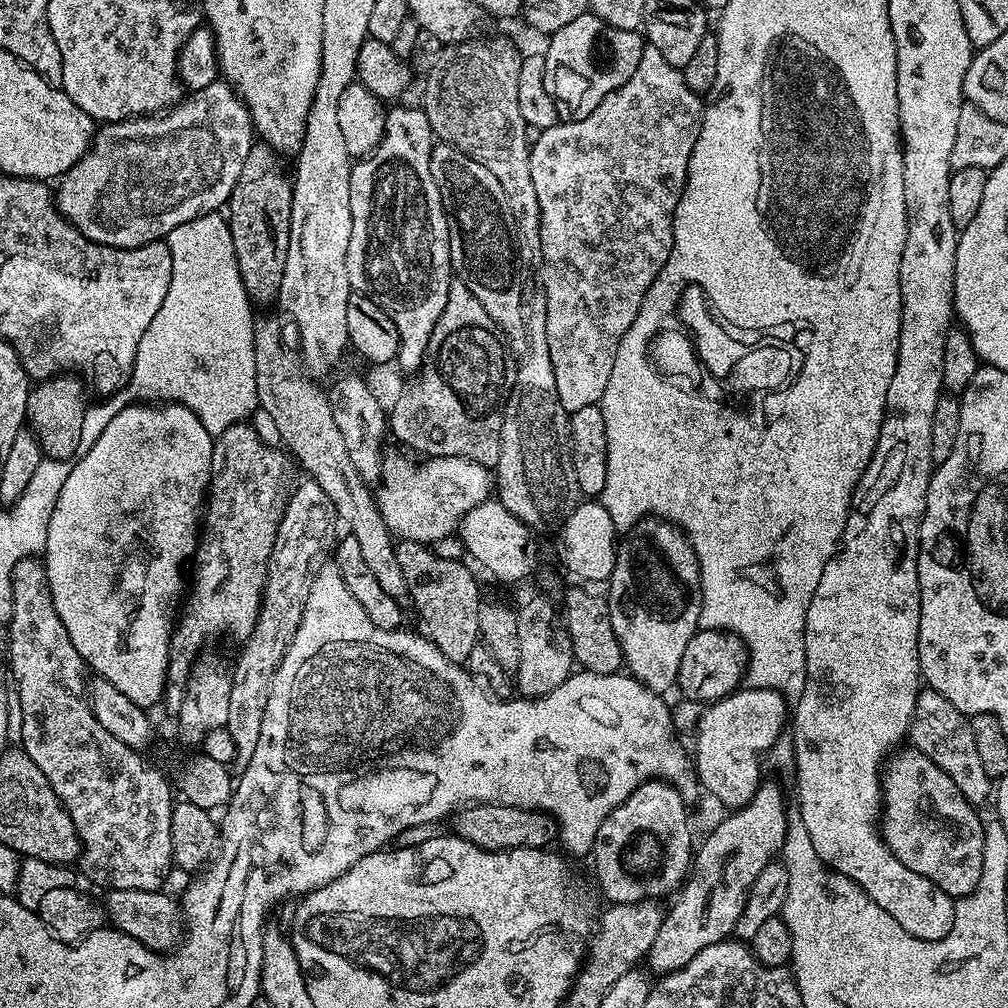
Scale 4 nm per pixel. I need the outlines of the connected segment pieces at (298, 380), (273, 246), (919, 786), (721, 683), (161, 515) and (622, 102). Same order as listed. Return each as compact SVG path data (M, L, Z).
M259 319L255 325L255 394L259 407L273 417L285 449L290 454L292 452L307 471L305 473L318 482L322 490L326 490L326 498L330 498L339 523L343 527L345 524L350 535L358 538L366 567L374 574L374 578L378 578L382 590L386 590L386 594L390 594L390 598L400 605L407 605L410 597L402 566L396 557L394 537L376 506L373 491L350 459L345 441L334 421L327 393L324 390L322 392L304 371L299 351L283 342L278 323Z
M263 142L253 143L250 154L246 154L246 163L242 166L242 174L238 174L238 182L234 182L234 190L226 205L226 219L230 238L234 242L234 254L238 262L238 270L242 274L244 289L253 305L268 304L277 299L282 286L282 270L286 270L286 250L290 250L290 210L292 209L292 180L284 173L280 165L281 157L275 148Z
M904 746L889 755L882 768L884 845L914 874L922 874L953 898L968 896L982 878L985 821L958 786L926 754Z
M700 628L694 634L694 638L690 638L690 642L686 642L686 651L682 653L682 666L678 666L678 678L676 679L678 692L681 692L688 699L685 701L695 702L700 706L715 702L723 696L732 695L733 692L741 687L746 676L747 666L748 650L739 638L723 630Z
M167 402L129 404L118 414L114 414L114 418L110 418L106 430L102 430L102 435L98 437L98 442L94 442L94 446L90 446L90 450L83 452L73 463L70 476L63 483L57 505L50 515L49 532L46 534L42 559L50 594L54 598L54 610L58 610L58 618L62 618L62 626L66 626L66 634L70 634L70 642L74 642L74 650L78 650L85 665L91 671L93 668L99 679L111 682L118 690L122 690L122 694L126 694L126 698L130 698L130 702L145 710L151 709L151 704L161 703L166 687L172 629L178 616L182 589L186 584L186 565L196 550L198 533L202 527L202 509L206 504L208 479L212 476L213 443L214 438L208 433L206 426L202 426L199 418L186 406Z
M645 43L642 59L638 61L638 70L630 74L630 82L626 82L618 90L606 94L602 102L586 118L581 120L565 120L554 126L543 129L538 142L530 147L530 179L534 181L534 191L538 194L538 210L540 211L540 247L538 255L544 259L544 269L540 276L544 279L542 291L546 298L546 338L550 346L550 362L554 366L554 382L558 386L558 398L564 411L571 414L582 410L582 406L599 404L606 390L606 382L610 382L610 370L614 370L614 358L618 354L618 346L630 326L634 326L634 318L638 318L638 310L642 306L642 298L646 290L658 278L662 266L670 258L670 250L674 242L674 218L676 207L684 193L684 183L688 177L690 154L694 150L694 142L700 133L700 117L702 115L701 97L686 86L686 78L681 69L670 66L653 44Z

